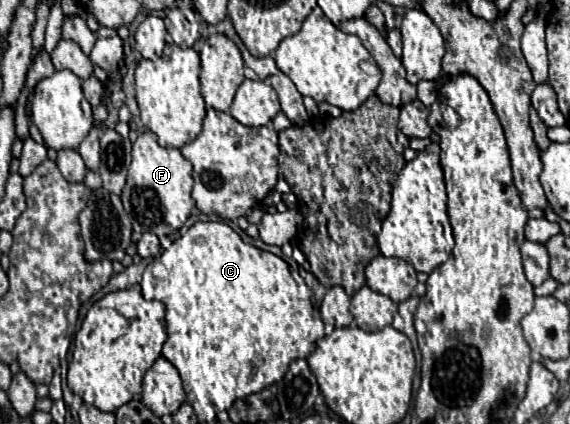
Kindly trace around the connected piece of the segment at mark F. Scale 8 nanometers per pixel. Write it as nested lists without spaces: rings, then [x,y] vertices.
[[[145,131],[133,143],[133,161],[127,175],[127,185],[121,193],[123,207],[133,219],[133,229],[137,233],[153,231],[159,225],[169,225],[177,231],[189,217],[195,201],[191,197],[193,187],[193,165],[181,155],[179,149],[165,149],[157,143],[157,135]]]

